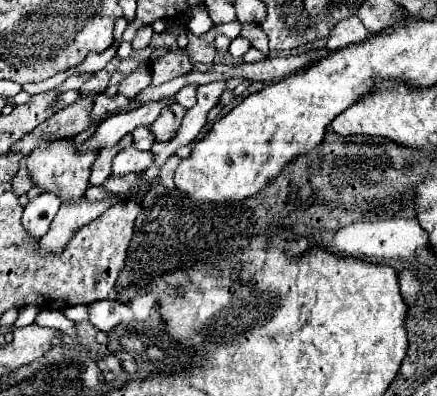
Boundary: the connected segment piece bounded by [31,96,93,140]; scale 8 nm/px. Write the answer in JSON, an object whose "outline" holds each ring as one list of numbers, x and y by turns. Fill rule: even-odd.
{"outline":[[79,96,71,106,57,112,43,124,39,124,31,134,33,138,51,140,63,136,77,136,79,132,93,126,93,102,87,96]]}

